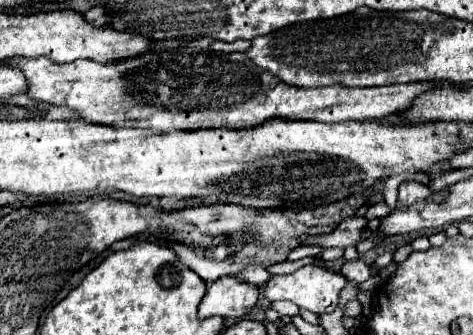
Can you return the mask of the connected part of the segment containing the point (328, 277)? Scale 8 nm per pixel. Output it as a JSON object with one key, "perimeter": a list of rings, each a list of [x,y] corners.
{"perimeter":[[[306,264],[302,268],[298,268],[296,272],[288,274],[288,276],[272,276],[266,284],[264,284],[264,296],[268,302],[276,302],[276,300],[290,300],[294,302],[296,306],[300,308],[306,308],[314,314],[326,314],[326,312],[332,312],[332,308],[338,304],[338,294],[340,290],[344,288],[346,284],[346,278],[336,274],[336,272],[330,272],[330,270],[324,270],[316,264]]]}

